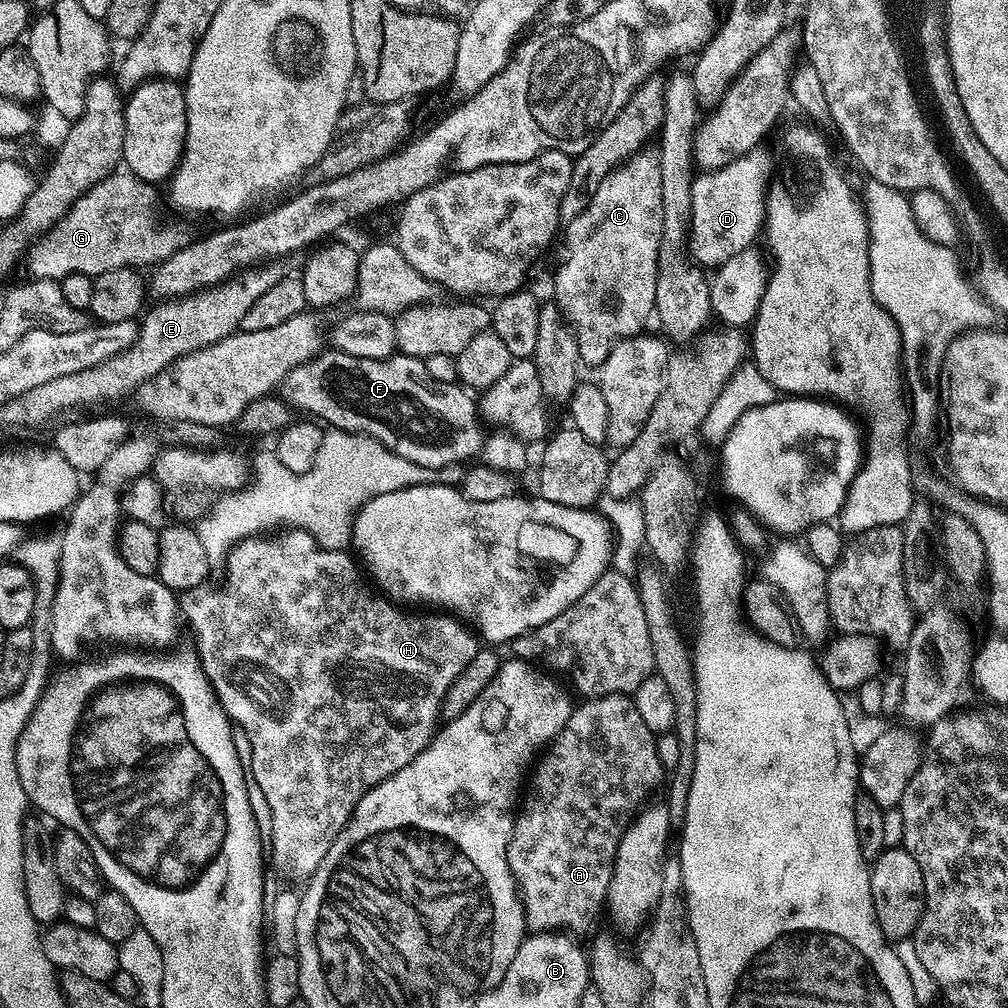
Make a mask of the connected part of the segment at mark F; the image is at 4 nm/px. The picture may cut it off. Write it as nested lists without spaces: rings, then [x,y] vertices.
[[[321,350],[311,360],[306,360],[287,372],[278,392],[293,409],[301,408],[304,411],[301,413],[333,429],[358,432],[374,438],[394,454],[427,468],[460,466],[463,460],[479,453],[486,435],[485,429],[480,429],[482,417],[477,401],[468,397],[469,389],[456,382],[438,381],[427,370],[425,361],[416,356],[393,354],[385,360],[379,360],[354,358],[339,350]]]

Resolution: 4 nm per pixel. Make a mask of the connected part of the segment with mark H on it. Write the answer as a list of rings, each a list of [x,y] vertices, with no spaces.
[[[290,530],[285,534],[252,536],[237,544],[229,554],[226,565],[228,581],[225,582],[224,588],[208,588],[209,586],[191,588],[178,600],[178,608],[183,619],[185,616],[192,627],[192,636],[196,639],[194,651],[200,657],[202,670],[212,684],[216,697],[220,699],[224,713],[239,731],[240,728],[244,731],[243,739],[252,751],[251,768],[254,770],[254,778],[258,782],[258,787],[262,789],[262,795],[266,797],[266,803],[270,805],[273,838],[271,859],[277,860],[286,871],[293,872],[301,878],[307,878],[318,870],[334,838],[338,838],[338,834],[348,824],[356,803],[371,788],[378,786],[398,770],[402,770],[402,766],[414,762],[416,755],[429,744],[438,728],[436,720],[438,721],[440,716],[440,701],[450,690],[454,678],[458,678],[458,674],[462,674],[462,670],[470,666],[470,658],[474,658],[478,651],[477,637],[471,631],[468,633],[464,629],[467,627],[457,617],[451,614],[408,617],[400,609],[403,607],[397,606],[379,591],[371,592],[368,589],[369,581],[367,579],[364,581],[360,577],[361,569],[357,561],[351,555],[348,557],[348,554],[344,550],[319,547],[308,532],[299,530]]]

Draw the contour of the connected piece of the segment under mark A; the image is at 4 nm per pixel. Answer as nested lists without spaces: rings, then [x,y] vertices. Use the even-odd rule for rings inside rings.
[[[610,694],[609,696],[594,696],[577,703],[570,714],[570,722],[562,726],[562,730],[552,739],[546,751],[535,761],[530,775],[526,780],[526,787],[522,792],[522,803],[512,821],[512,833],[508,843],[508,865],[516,879],[516,890],[520,894],[520,902],[524,905],[524,923],[533,933],[555,932],[563,930],[568,934],[574,932],[591,933],[596,919],[602,916],[606,908],[608,891],[610,890],[610,878],[614,870],[614,858],[618,854],[618,842],[622,842],[622,836],[626,834],[628,827],[632,825],[638,813],[649,803],[648,795],[656,787],[663,785],[666,773],[662,762],[658,762],[658,750],[656,749],[656,736],[642,722],[638,714],[638,706],[631,695]]]

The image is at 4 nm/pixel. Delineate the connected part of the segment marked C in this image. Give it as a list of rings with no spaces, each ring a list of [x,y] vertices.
[[[641,150],[628,157],[587,197],[584,209],[563,225],[564,261],[556,268],[554,303],[568,321],[578,342],[578,354],[585,365],[606,362],[620,340],[638,336],[656,310],[656,275],[662,242],[662,166],[659,151]]]

